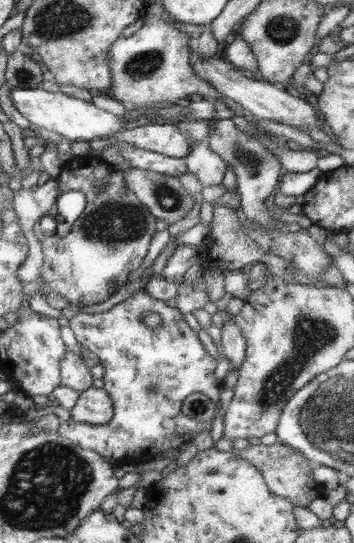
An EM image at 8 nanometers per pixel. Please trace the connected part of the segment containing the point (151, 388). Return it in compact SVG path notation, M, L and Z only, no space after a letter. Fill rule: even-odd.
M140 289L106 312L90 314L90 312L78 311L69 320L69 326L77 342L100 358L99 364L105 370L101 378L104 381L103 389L113 399L114 415L109 424L100 426L90 426L88 423L75 422L71 419L68 422L62 421L59 436L64 436L77 446L94 450L97 454L102 454L104 458L112 457L120 464L132 463L138 466L153 461L158 452L166 452L170 448L179 448L194 442L198 434L211 430L215 418L210 423L199 423L181 412L186 398L202 393L209 396L217 405L216 417L220 410L220 402L218 402L220 384L214 376L216 362L208 356L208 352L204 350L204 346L200 344L196 336L197 332L186 323L183 312L180 312L178 308L167 306L163 300L152 298L146 289ZM146 312L156 312L162 318L158 327L148 327L144 323L142 316Z

